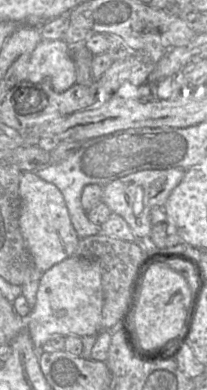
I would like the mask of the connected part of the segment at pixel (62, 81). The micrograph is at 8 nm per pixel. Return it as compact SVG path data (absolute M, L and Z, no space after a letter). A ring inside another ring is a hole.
M42 40L29 54L27 82L48 81L56 92L64 92L76 83L72 48L64 40Z

